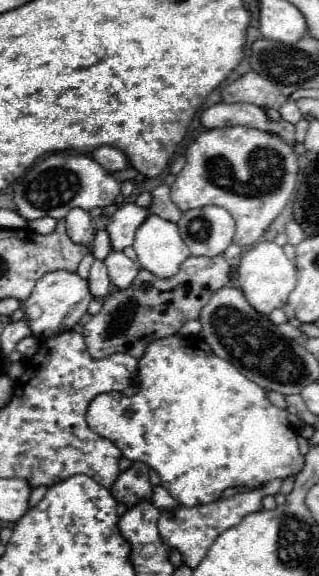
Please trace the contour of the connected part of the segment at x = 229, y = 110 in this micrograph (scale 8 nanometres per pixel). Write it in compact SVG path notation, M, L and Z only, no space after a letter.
M216 103L200 113L200 123L206 129L214 127L232 127L232 125L248 125L262 131L278 133L288 143L294 143L294 125L280 121L272 123L264 117L264 109L250 103Z

